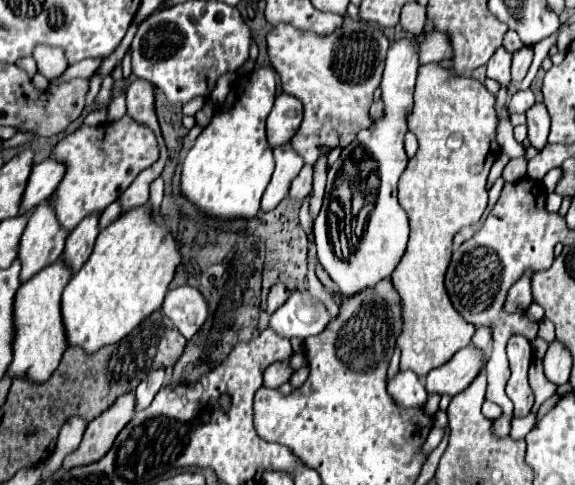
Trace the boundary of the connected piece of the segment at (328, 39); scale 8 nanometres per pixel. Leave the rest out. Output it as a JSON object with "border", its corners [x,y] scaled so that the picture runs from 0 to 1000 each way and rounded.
{"border":[[[602,33],[598,54],[574,74],[522,66],[501,49],[487,49],[466,70],[470,128],[487,153],[494,190],[529,214],[525,260],[504,289],[529,338],[543,342],[560,301],[598,305],[619,285],[623,268],[647,260],[640,223],[650,186],[661,177],[675,95],[675,78],[657,54],[612,41],[609,33]]]}

